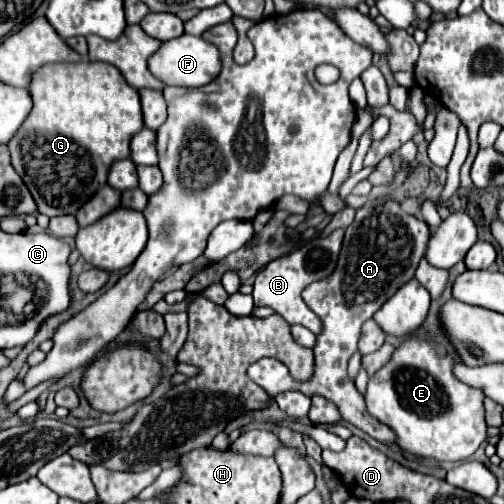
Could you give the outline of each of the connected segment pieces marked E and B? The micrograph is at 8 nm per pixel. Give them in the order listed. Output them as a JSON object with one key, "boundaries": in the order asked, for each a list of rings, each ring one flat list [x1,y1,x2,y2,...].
{"boundaries":[[[411,335,393,351,387,365,383,365,375,375,369,377,365,391,367,411,381,423,387,423,387,427,391,427,397,435,399,447,415,457,431,457,437,461,463,461,471,457,487,439,487,423,483,413,485,395,481,389,461,383,453,375,453,365,455,359,451,355,439,355,429,341]],[[337,229,329,237,325,237,325,239,315,237,315,239,307,241,301,249,297,249,297,251,285,255,285,257,279,257,279,259,271,261,269,265,265,265,255,275,255,283,253,283,255,305,271,307,279,315,283,315,291,325,301,323,313,333,319,333,322,330,321,320,301,299,301,291,307,285,311,285,313,281,327,279,333,273,333,269,337,265,337,259,339,259,339,253,341,253,341,245,343,245,343,229]]]}

